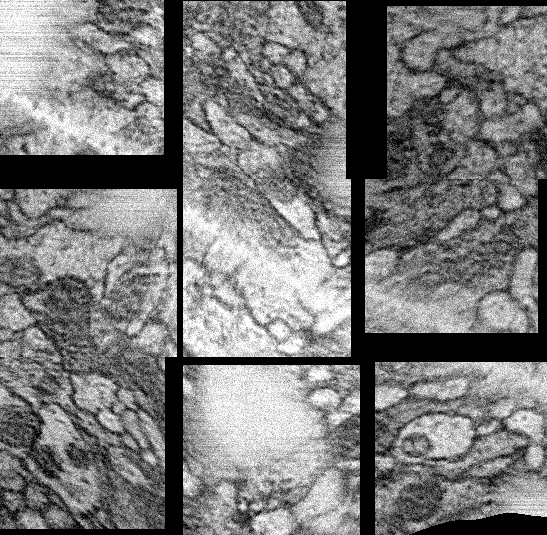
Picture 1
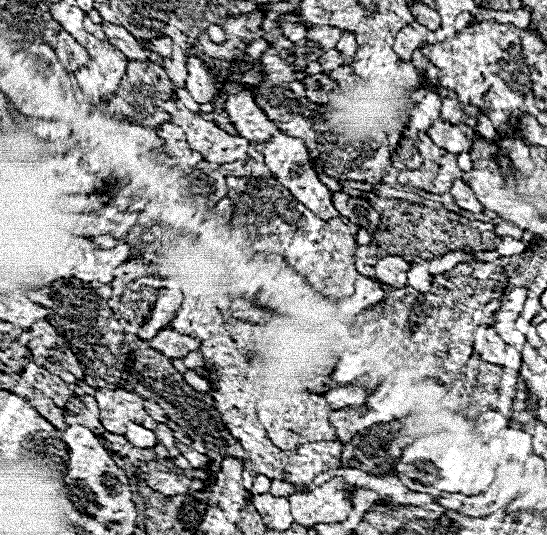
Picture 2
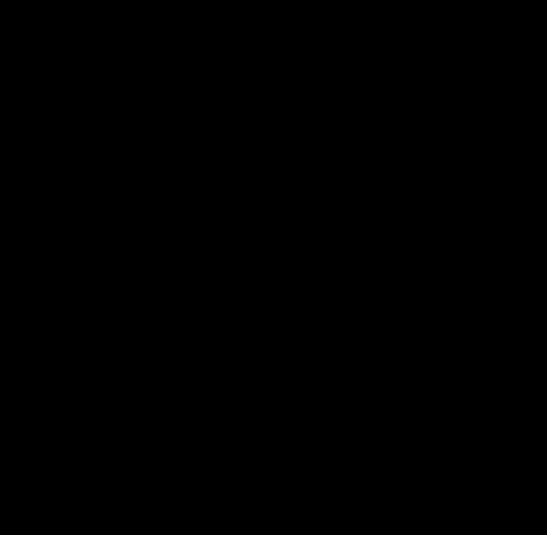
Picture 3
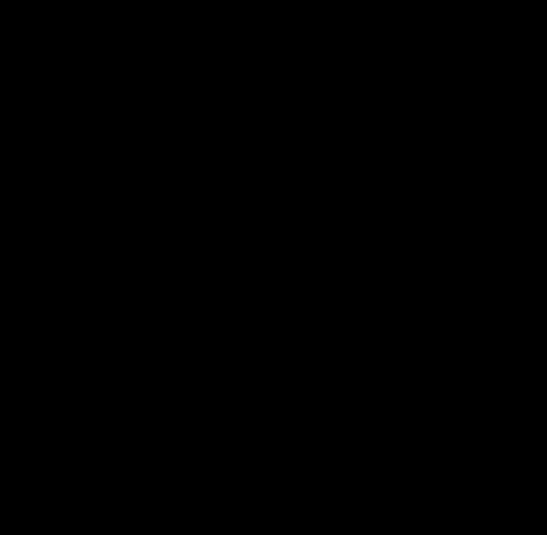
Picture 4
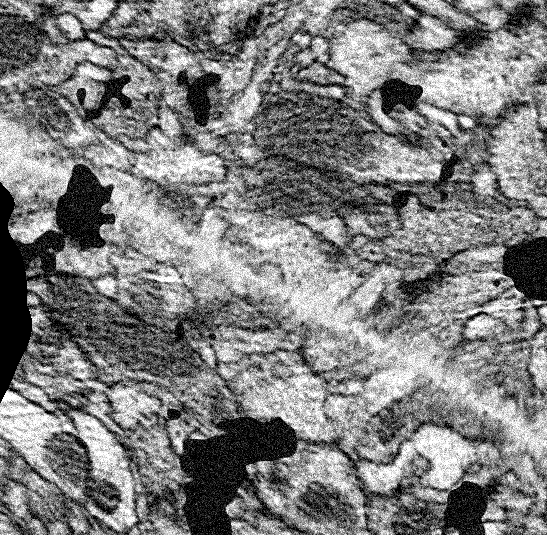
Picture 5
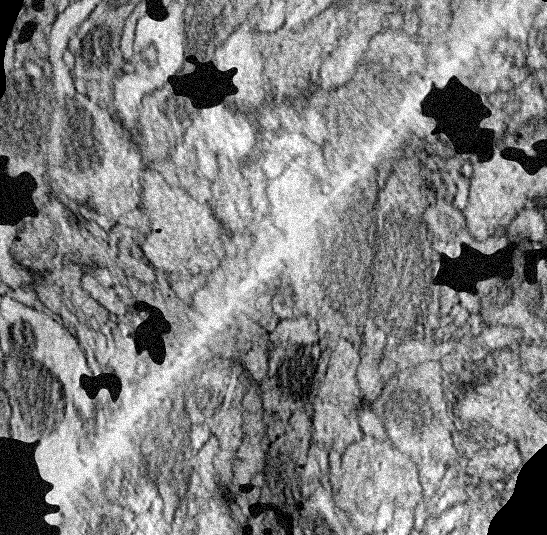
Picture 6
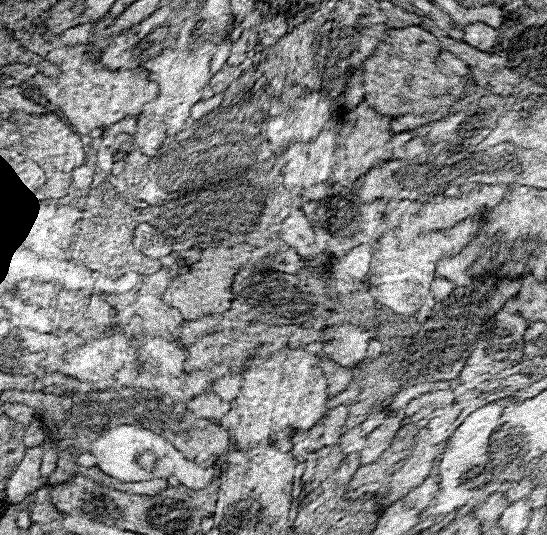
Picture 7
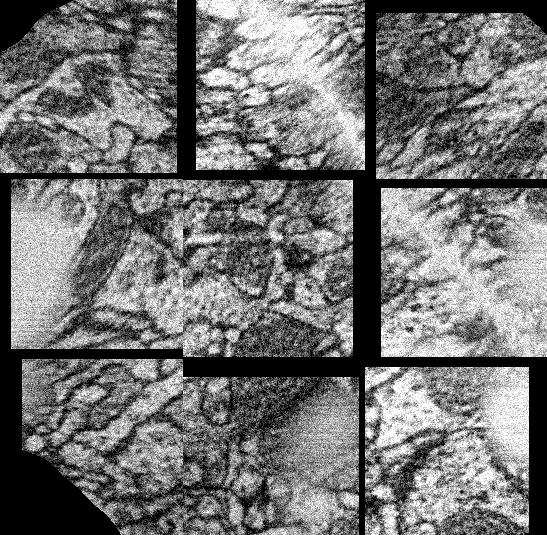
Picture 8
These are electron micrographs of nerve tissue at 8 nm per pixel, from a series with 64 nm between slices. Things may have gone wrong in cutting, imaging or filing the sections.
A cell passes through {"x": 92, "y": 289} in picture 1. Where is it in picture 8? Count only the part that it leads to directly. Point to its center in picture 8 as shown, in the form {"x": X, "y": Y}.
{"x": 388, "y": 152}

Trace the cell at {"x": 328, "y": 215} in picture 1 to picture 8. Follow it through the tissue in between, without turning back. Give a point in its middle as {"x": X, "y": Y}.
{"x": 215, "y": 403}

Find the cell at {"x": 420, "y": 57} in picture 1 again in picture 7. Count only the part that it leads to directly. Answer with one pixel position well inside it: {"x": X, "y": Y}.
{"x": 117, "y": 56}

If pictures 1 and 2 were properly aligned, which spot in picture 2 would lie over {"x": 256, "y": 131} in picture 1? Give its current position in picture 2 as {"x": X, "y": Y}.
{"x": 286, "y": 124}

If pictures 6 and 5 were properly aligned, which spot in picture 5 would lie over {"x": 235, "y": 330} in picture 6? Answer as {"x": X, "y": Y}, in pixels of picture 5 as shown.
{"x": 227, "y": 295}

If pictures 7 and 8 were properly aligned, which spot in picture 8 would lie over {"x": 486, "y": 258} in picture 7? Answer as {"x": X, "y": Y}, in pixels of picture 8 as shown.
{"x": 448, "y": 126}

